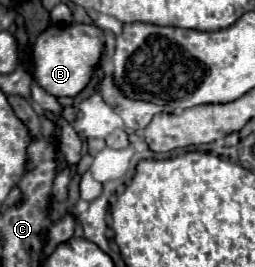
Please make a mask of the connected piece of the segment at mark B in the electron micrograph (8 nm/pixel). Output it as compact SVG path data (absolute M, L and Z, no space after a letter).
M52 25L34 43L34 81L54 97L76 97L90 81L92 69L104 49L104 33L94 25Z

